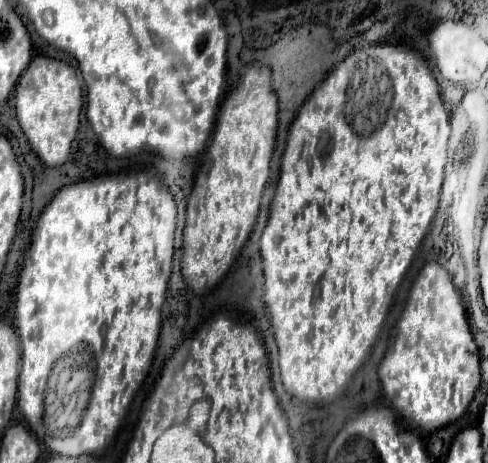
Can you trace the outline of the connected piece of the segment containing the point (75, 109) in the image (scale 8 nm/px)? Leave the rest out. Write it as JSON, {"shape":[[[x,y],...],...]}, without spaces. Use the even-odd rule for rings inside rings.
{"shape":[[[34,58],[22,72],[16,90],[16,116],[24,130],[32,150],[48,166],[60,166],[68,158],[70,144],[78,132],[82,110],[82,86],[76,70],[68,62],[56,62],[52,58]]]}

